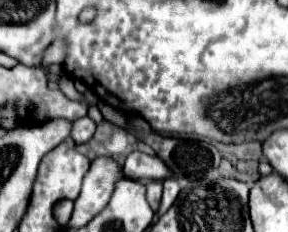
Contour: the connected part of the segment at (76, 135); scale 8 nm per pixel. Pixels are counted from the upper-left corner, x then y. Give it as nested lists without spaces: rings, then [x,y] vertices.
[[[81,117],[81,119],[75,119],[73,121],[73,127],[71,127],[71,139],[79,145],[79,143],[87,143],[93,133],[95,133],[95,123],[89,119],[89,117]]]

